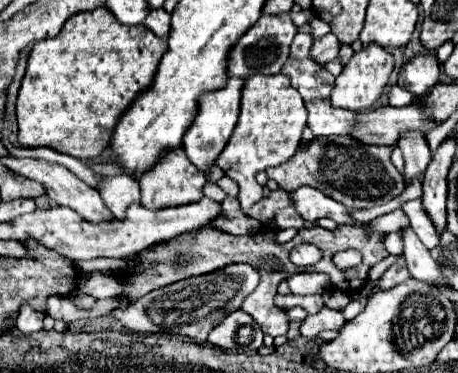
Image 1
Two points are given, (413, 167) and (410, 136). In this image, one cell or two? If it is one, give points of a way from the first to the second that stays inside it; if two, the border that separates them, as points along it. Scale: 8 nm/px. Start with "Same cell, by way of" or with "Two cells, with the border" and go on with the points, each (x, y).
Same cell, by way of (408, 152)

